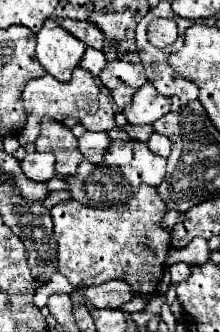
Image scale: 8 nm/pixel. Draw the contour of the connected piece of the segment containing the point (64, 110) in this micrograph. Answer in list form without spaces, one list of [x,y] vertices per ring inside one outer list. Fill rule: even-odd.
[[[76,68],[72,74],[72,80],[68,82],[60,82],[50,74],[44,74],[42,78],[32,78],[22,92],[22,100],[24,100],[24,110],[28,114],[28,122],[24,126],[24,130],[18,134],[18,142],[24,144],[32,144],[38,138],[40,132],[40,120],[44,116],[50,116],[52,120],[66,120],[66,118],[84,118],[88,114],[96,114],[98,110],[98,82],[96,78],[86,70],[86,68]]]

